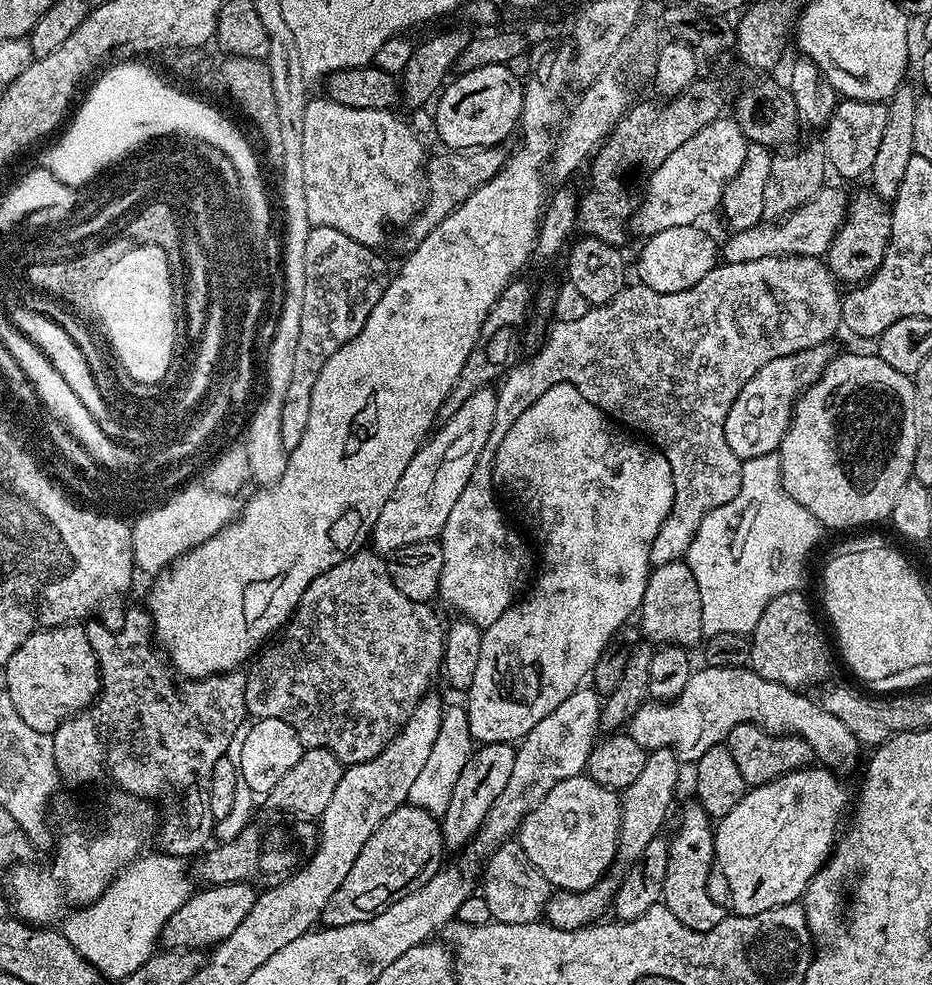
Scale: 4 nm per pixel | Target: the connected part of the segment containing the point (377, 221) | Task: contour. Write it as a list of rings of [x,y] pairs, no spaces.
[[[329,98],[309,99],[303,119],[303,181],[306,184],[306,203],[309,222],[312,226],[330,226],[334,230],[342,230],[346,238],[354,238],[354,242],[362,242],[362,246],[379,249],[384,240],[384,227],[387,224],[411,225],[416,213],[420,211],[426,199],[426,155],[420,140],[408,129],[404,120],[395,116],[389,109],[355,109],[351,106],[339,105]]]

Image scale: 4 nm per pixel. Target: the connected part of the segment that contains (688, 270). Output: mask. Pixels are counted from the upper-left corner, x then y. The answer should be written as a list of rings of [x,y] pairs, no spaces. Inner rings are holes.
[[[699,225],[676,226],[645,239],[638,256],[639,283],[656,293],[672,294],[696,285],[718,262],[718,244]]]

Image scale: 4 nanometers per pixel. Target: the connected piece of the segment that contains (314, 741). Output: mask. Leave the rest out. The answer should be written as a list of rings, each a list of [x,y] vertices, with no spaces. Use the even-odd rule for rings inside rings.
[[[361,550],[355,552],[342,562],[338,562],[338,566],[330,566],[330,570],[326,570],[318,578],[314,578],[314,582],[310,582],[306,594],[302,594],[295,612],[292,613],[292,619],[284,625],[278,638],[273,639],[247,665],[246,706],[248,707],[248,716],[256,720],[278,718],[282,722],[286,722],[286,726],[290,726],[290,730],[294,730],[294,734],[298,734],[298,738],[303,742],[305,748],[330,750],[345,766],[366,763],[374,759],[400,733],[400,729],[408,721],[410,714],[418,706],[418,702],[429,695],[431,688],[428,687],[431,686],[432,679],[435,676],[437,679],[441,675],[446,628],[443,623],[440,625],[440,620],[436,617],[436,612],[432,607],[431,603],[423,604],[422,602],[414,602],[414,598],[406,598],[406,594],[402,594],[402,590],[398,590],[398,586],[394,586],[394,582],[390,582],[385,557],[375,551]]]

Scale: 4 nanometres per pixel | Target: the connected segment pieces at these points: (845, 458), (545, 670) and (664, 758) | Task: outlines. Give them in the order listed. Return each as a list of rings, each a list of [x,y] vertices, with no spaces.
[[[848,352],[833,356],[832,361],[826,366],[826,370],[803,392],[792,409],[792,421],[782,438],[778,455],[780,458],[780,477],[782,486],[794,502],[806,506],[814,518],[825,529],[828,528],[864,528],[867,524],[876,524],[879,520],[887,521],[894,510],[894,498],[898,498],[898,490],[906,486],[906,482],[913,479],[912,467],[914,466],[914,454],[916,453],[916,431],[914,430],[914,386],[913,377],[894,370],[894,366],[886,366],[882,358],[875,354],[863,356],[860,352]]]
[[[549,384],[539,393],[540,396],[525,412],[516,416],[516,421],[504,432],[500,445],[496,448],[496,456],[492,461],[492,483],[497,489],[506,491],[512,495],[514,503],[520,507],[520,516],[528,523],[528,528],[541,540],[540,544],[540,577],[532,588],[528,597],[521,599],[498,618],[490,627],[483,629],[482,650],[478,654],[478,671],[474,674],[474,682],[469,686],[466,693],[466,707],[468,710],[468,725],[473,741],[477,745],[486,744],[512,744],[524,739],[550,714],[550,710],[558,710],[570,694],[574,694],[589,679],[593,666],[598,658],[604,653],[604,649],[612,643],[616,632],[628,619],[635,617],[640,610],[642,594],[646,594],[646,582],[650,565],[648,562],[648,548],[654,542],[662,522],[672,512],[674,502],[674,478],[670,470],[670,462],[655,447],[647,443],[639,444],[627,436],[627,431],[621,430],[598,406],[586,402],[582,394],[573,384]]]
[[[671,748],[653,749],[648,752],[642,774],[638,774],[638,779],[623,789],[620,796],[620,833],[616,847],[616,858],[621,865],[624,863],[624,866],[629,866],[635,863],[651,840],[661,835],[660,827],[672,808],[672,799],[675,798],[676,787],[680,784],[680,768],[681,761],[677,760]]]

